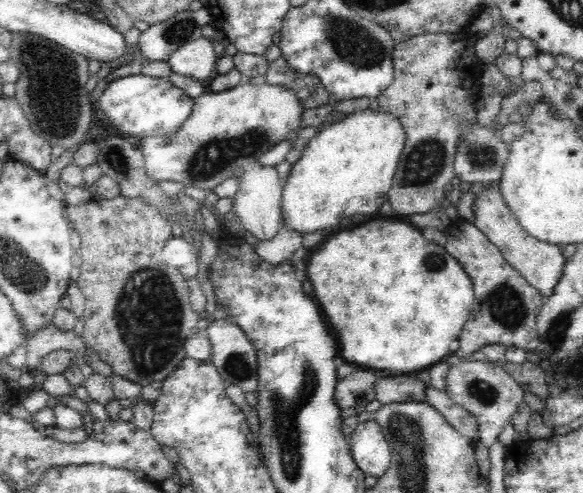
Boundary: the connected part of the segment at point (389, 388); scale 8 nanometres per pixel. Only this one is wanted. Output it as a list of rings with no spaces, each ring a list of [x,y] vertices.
[[[412,374],[385,375],[377,381],[375,399],[379,400],[381,405],[407,401],[426,403],[427,384]]]

